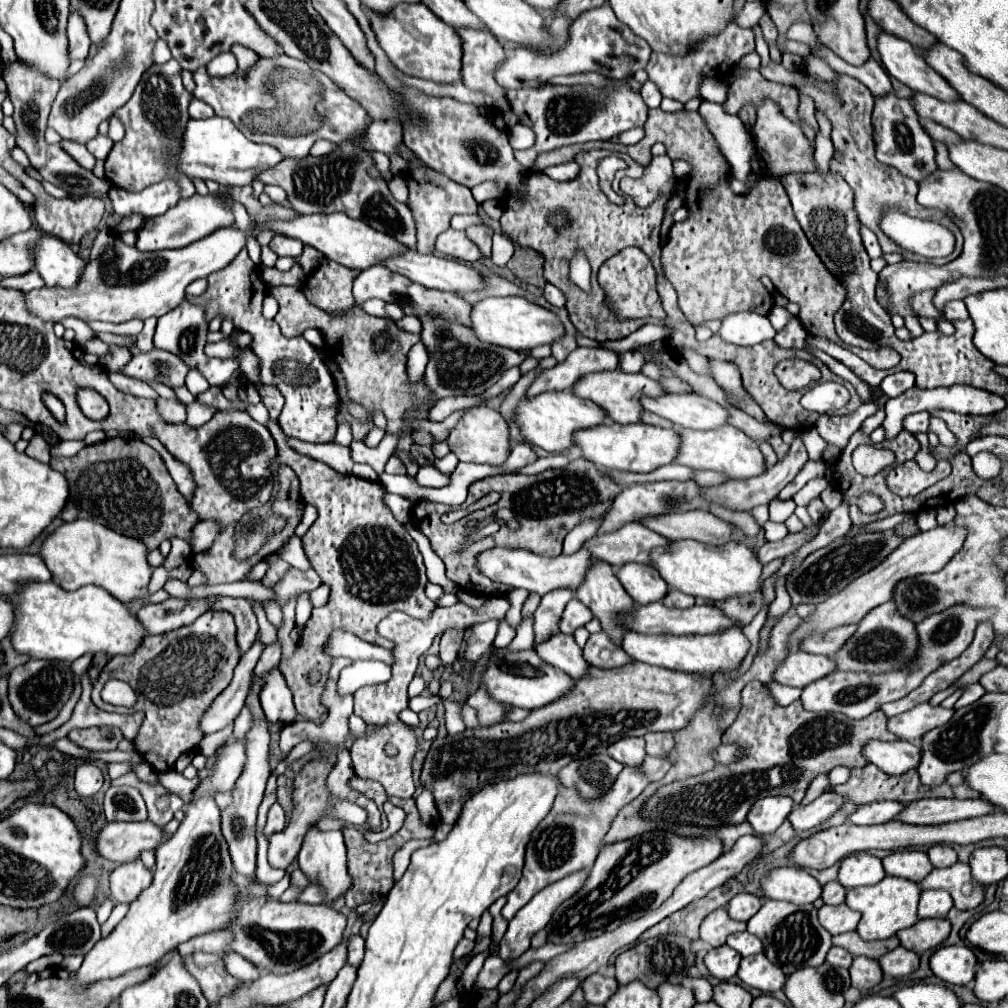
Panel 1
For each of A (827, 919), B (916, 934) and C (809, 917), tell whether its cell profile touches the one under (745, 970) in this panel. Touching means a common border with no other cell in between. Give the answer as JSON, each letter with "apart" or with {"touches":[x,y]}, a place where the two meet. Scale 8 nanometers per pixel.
{"A":"apart","B":"apart","C":{"touches":[774,964]}}

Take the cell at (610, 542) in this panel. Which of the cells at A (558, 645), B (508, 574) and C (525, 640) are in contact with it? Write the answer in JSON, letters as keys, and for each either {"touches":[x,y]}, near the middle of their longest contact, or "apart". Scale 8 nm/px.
{"A":"apart","B":{"touches":[588,550]},"C":"apart"}

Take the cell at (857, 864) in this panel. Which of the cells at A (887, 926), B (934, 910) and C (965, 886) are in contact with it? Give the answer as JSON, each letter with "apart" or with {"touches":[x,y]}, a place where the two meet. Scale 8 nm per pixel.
{"A":{"touches":[867,885]},"B":"apart","C":"apart"}

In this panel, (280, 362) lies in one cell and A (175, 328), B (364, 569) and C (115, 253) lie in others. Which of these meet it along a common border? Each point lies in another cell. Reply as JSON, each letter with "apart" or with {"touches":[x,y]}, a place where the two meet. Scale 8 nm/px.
{"A":{"touches":[198,305]},"B":{"touches":[282,407]},"C":{"touches":[227,264]}}

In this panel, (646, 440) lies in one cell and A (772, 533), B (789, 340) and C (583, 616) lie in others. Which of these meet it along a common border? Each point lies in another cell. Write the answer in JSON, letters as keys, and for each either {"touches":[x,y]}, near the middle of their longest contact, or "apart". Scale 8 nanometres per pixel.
{"A":"apart","B":"apart","C":"apart"}

